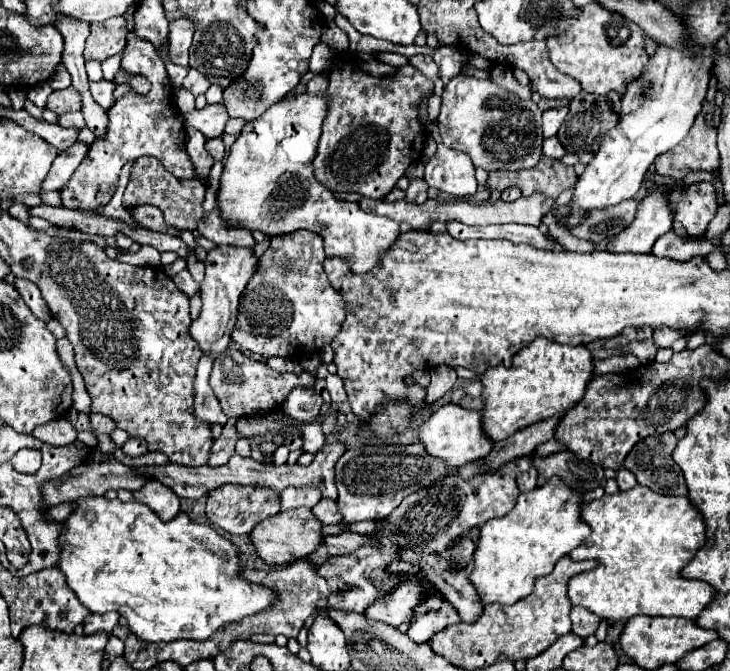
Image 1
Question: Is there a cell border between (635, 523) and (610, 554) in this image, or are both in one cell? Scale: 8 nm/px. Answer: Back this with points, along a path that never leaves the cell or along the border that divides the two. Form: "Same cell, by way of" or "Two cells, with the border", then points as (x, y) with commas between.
Same cell, by way of (614, 553)

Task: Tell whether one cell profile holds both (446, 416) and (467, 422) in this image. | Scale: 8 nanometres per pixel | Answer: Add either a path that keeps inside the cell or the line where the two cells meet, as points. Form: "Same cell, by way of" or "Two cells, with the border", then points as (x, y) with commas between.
Same cell, by way of (456, 424)

